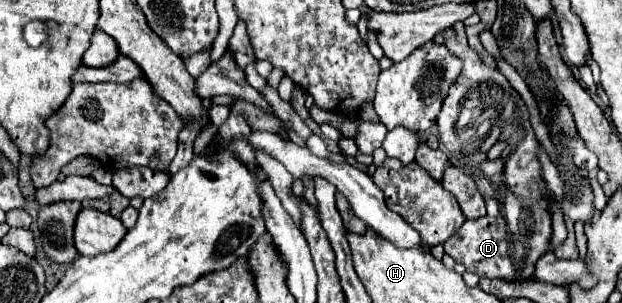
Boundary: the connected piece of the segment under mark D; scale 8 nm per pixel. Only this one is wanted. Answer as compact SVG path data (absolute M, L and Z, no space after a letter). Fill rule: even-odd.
M458 22L453 27L458 36L448 40L446 46L456 56L464 58L464 70L444 100L436 124L442 150L450 164L474 178L482 198L486 200L488 212L478 220L466 220L460 230L448 238L444 250L456 262L464 264L468 272L478 276L508 280L532 278L532 264L548 252L552 226L548 202L544 198L546 184L536 158L538 144L528 120L528 110L520 94L510 86L500 70L484 66L480 56L468 46L464 24ZM514 200L518 206L512 206ZM508 210L518 210L512 218L516 220L516 226L508 224Z

